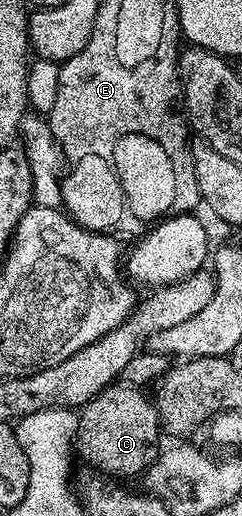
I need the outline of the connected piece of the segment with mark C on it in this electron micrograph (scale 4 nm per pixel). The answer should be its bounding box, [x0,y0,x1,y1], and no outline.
[76,382,160,478]

